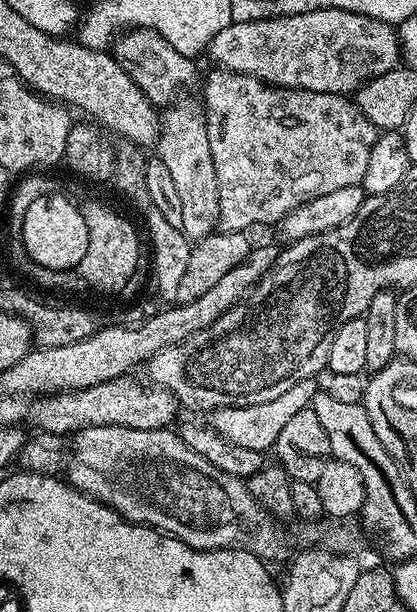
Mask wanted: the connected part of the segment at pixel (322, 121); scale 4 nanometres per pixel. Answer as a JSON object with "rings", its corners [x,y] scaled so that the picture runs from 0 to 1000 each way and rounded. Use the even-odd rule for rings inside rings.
{"rings":[[[508,113],[489,136],[484,180],[499,198],[504,243],[523,283],[523,342],[530,377],[583,377],[621,364],[669,366],[715,335],[801,309],[873,297],[878,268],[906,211],[830,155],[753,152],[712,142],[655,142],[619,126]]]}

